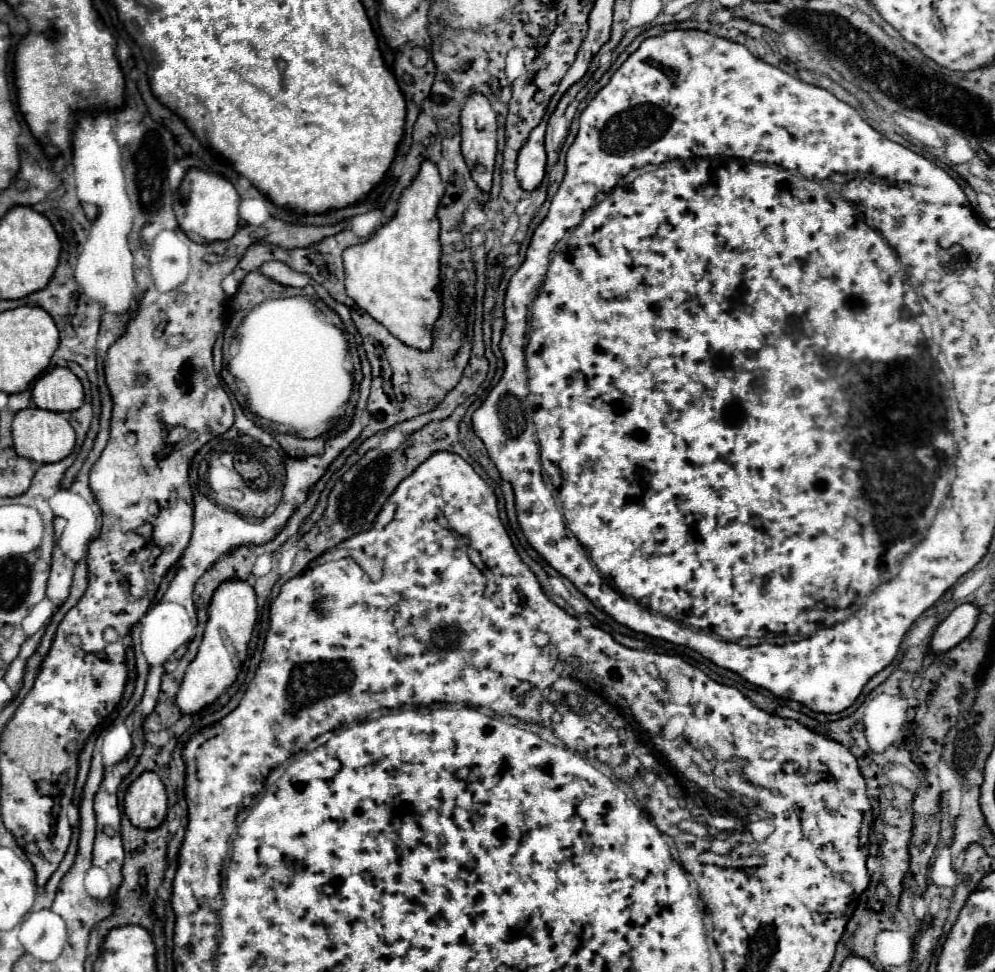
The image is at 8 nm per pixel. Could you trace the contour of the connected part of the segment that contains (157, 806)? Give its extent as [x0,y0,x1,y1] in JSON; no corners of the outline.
[124,772,166,830]

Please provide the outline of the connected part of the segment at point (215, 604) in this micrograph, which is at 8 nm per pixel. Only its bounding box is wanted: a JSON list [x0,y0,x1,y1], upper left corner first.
[176,580,256,716]

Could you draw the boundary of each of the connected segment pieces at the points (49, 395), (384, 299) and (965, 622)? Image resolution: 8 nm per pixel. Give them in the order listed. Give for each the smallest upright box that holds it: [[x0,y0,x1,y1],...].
[[32,368,84,412],[344,162,444,352],[930,604,978,654]]

